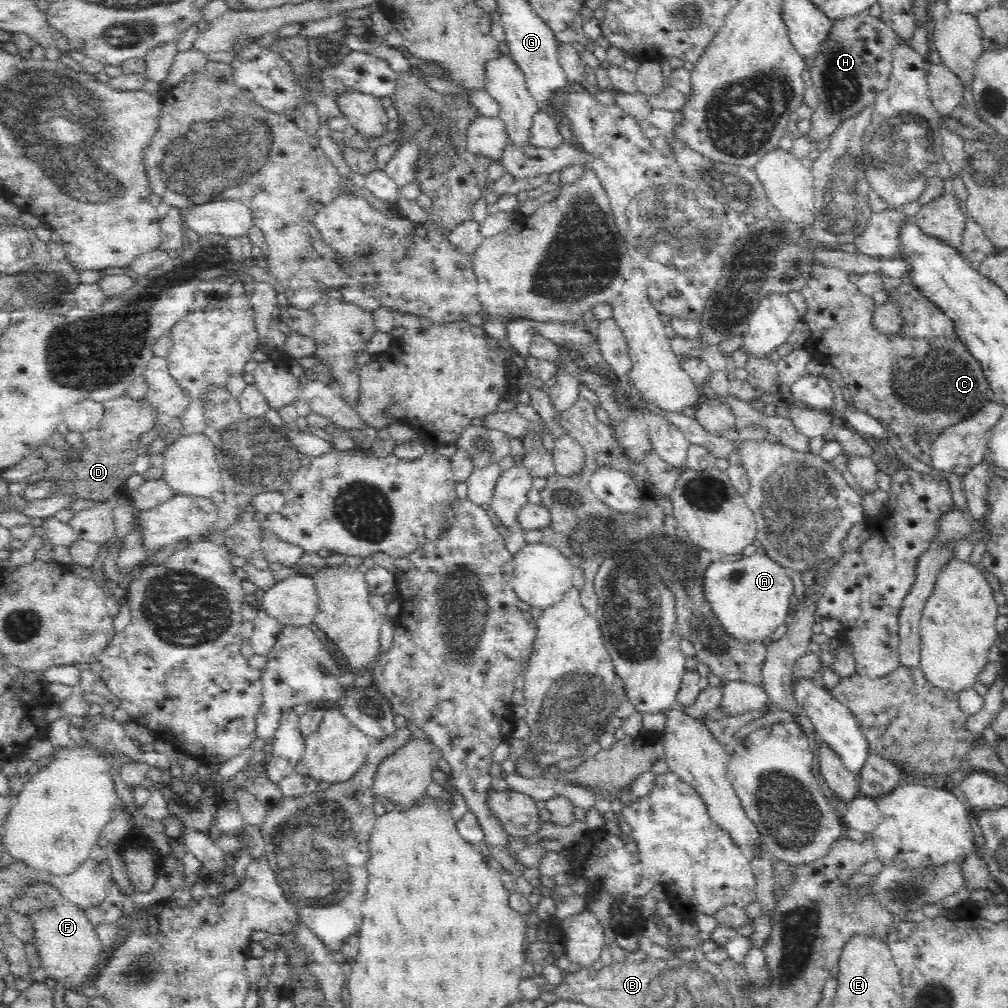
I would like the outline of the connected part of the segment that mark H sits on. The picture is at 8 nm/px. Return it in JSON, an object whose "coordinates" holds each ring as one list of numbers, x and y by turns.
{"coordinates":[[861,12,842,20,833,21,828,40,821,46,820,54,814,58,814,64,808,67,807,81,809,88,816,91,819,103,811,116,810,130,804,134,814,142,815,147,822,147,828,136,838,128,838,124,864,106,873,104,878,92,886,88,888,76,892,71,893,49,897,34,881,17]]}

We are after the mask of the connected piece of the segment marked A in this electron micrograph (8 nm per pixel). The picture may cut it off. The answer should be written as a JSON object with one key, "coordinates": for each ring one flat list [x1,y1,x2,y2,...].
{"coordinates":[[761,551,734,562,726,562,717,556,705,572,705,586,712,612,725,630,740,641,770,637,785,623,794,592,788,570]]}

